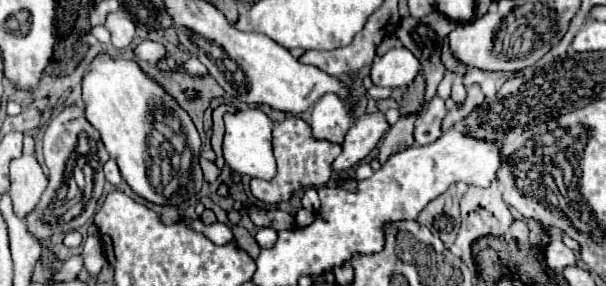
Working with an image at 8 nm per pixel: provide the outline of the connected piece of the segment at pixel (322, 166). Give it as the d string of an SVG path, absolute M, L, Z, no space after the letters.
M285 118L283 122L273 126L273 152L277 158L277 174L271 180L251 180L251 194L267 204L281 204L291 200L291 196L305 188L321 188L327 186L333 170L331 162L341 154L339 144L331 144L329 140L315 140L311 136L311 124L301 118Z

